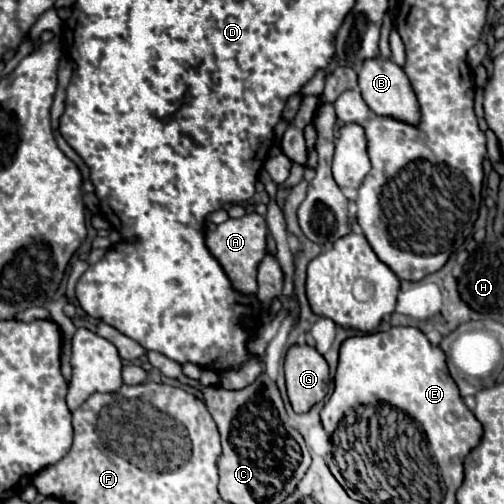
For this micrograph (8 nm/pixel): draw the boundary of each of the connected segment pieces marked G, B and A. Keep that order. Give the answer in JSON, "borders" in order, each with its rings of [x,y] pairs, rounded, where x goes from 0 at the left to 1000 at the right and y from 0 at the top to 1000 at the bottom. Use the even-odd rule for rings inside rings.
{"borders":[[[[581,685],[565,708],[569,784],[585,819],[609,819],[653,776],[653,728],[613,685]]],[[[724,117],[724,125],[716,125],[712,141],[712,177],[720,188],[720,200],[748,224],[748,228],[776,228],[784,236],[796,236],[804,244],[827,248],[831,244],[831,212],[827,212],[827,192],[819,188],[815,165],[804,149],[804,141],[780,125],[776,117]]],[[[490,423],[474,435],[450,435],[411,462],[411,490],[419,506],[438,522],[450,550],[462,558],[462,569],[478,581],[510,577],[510,530],[530,506],[530,442],[514,423]]]]}

